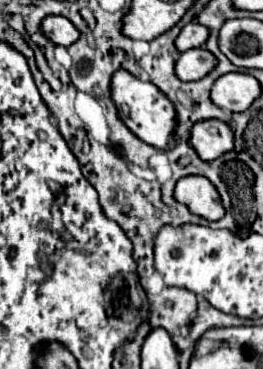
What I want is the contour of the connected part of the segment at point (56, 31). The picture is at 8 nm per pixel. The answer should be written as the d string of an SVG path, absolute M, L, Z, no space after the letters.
M47 16L47 18L43 18L41 32L53 44L59 44L59 46L71 46L79 38L79 32L75 30L75 26L63 16Z

